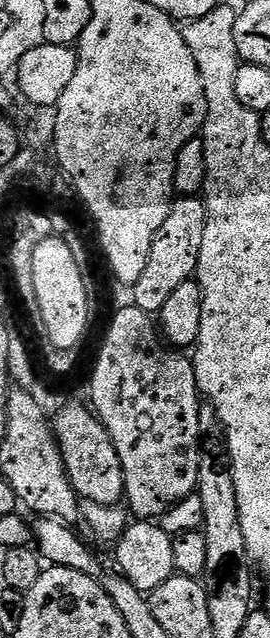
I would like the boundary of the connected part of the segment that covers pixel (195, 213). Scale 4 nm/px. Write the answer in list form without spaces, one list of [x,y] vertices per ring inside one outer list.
[[[179,196],[172,201],[169,216],[165,216],[165,224],[161,224],[153,248],[149,248],[149,264],[145,264],[145,272],[141,272],[141,280],[133,288],[133,304],[141,312],[158,315],[173,292],[196,277],[206,227],[207,204],[202,197]]]

